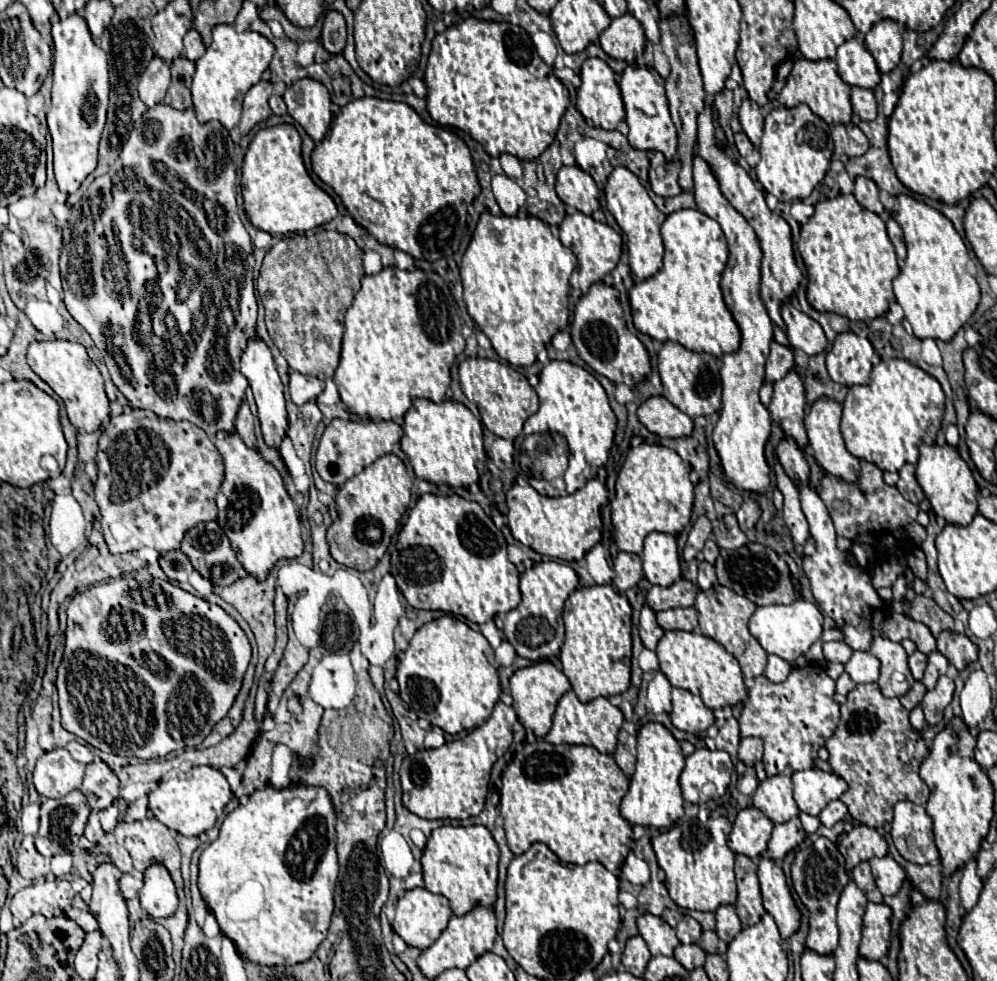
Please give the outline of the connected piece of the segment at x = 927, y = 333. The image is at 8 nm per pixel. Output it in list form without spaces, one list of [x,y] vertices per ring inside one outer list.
[[[905,194],[893,198],[895,204],[891,214],[901,226],[907,246],[907,258],[901,266],[901,274],[893,280],[895,298],[905,310],[905,320],[911,324],[917,338],[951,340],[953,334],[971,318],[981,298],[979,284],[967,270],[967,246],[953,222],[939,210]]]

